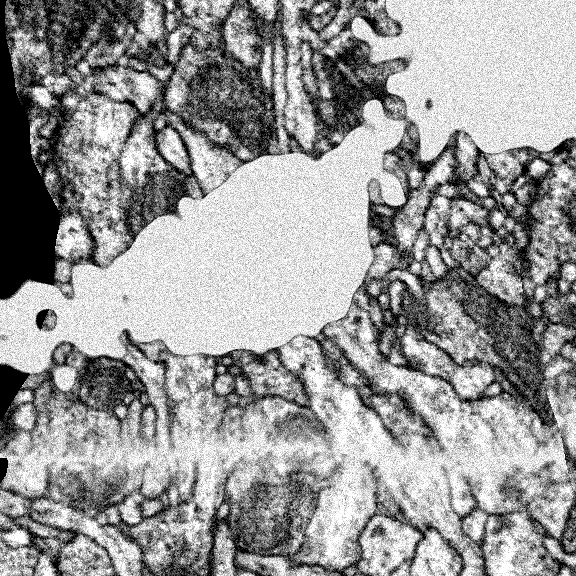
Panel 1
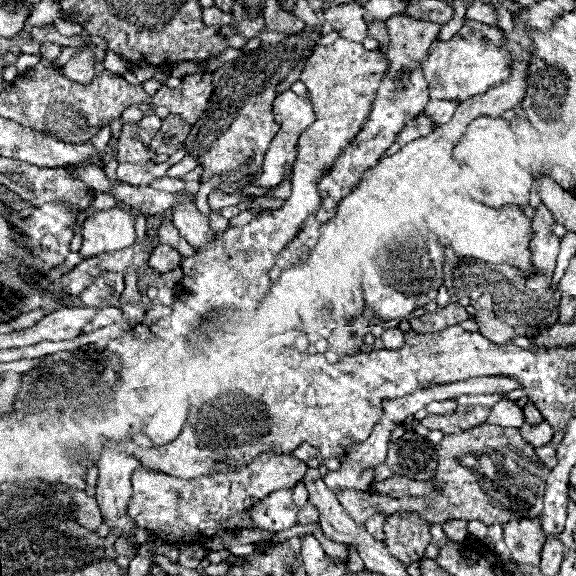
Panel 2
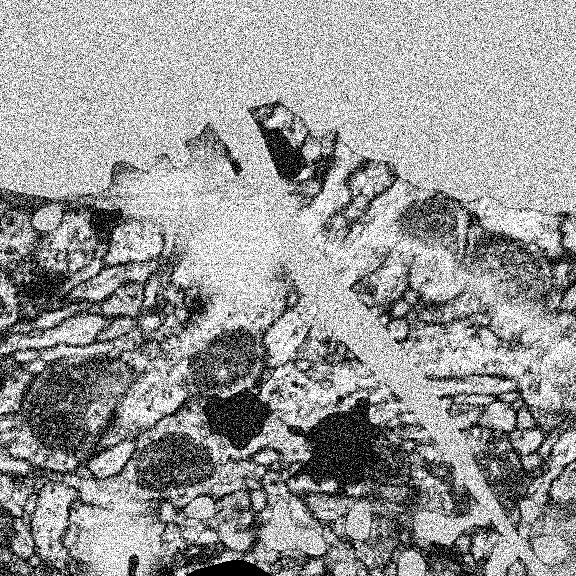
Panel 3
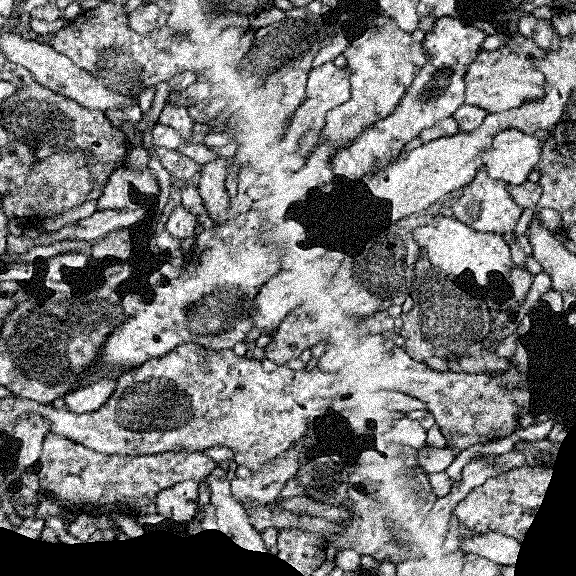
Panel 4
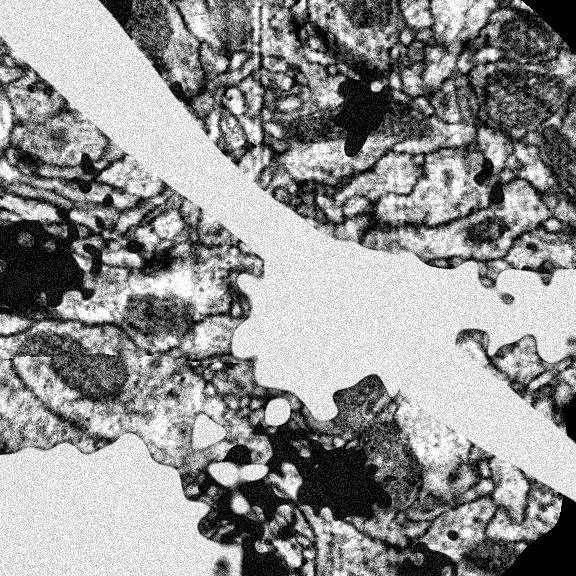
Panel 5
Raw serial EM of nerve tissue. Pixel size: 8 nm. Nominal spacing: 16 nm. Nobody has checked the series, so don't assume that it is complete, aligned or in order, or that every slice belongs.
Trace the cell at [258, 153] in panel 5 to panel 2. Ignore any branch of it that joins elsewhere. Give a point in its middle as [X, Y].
[194, 228]

